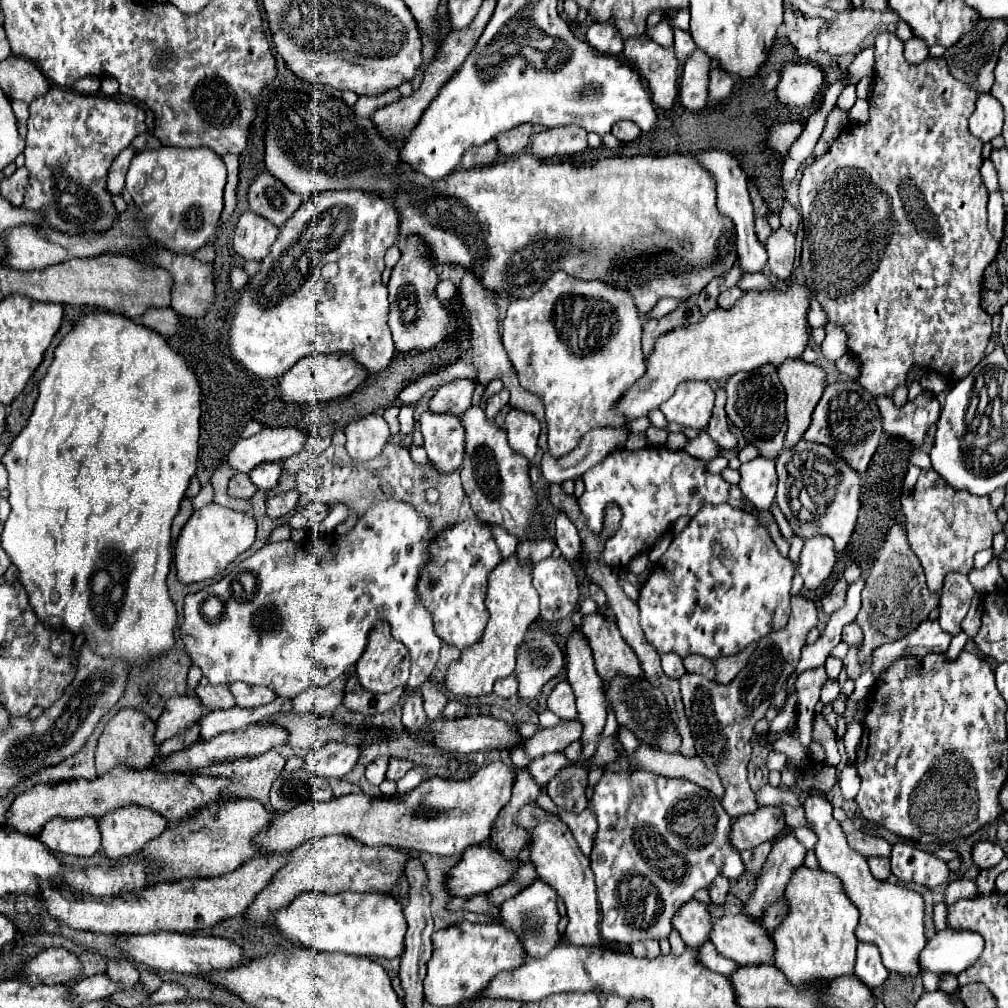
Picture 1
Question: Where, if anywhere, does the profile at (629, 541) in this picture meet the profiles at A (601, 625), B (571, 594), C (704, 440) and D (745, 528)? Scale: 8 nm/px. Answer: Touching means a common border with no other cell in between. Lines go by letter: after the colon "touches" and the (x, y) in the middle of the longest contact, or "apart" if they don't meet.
A: apart
B: apart
C: touches (693, 455)
D: touches (706, 505)

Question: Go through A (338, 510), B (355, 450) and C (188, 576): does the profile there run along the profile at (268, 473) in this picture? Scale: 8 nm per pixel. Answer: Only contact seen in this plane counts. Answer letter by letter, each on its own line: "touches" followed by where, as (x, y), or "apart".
A: apart
B: apart
C: apart

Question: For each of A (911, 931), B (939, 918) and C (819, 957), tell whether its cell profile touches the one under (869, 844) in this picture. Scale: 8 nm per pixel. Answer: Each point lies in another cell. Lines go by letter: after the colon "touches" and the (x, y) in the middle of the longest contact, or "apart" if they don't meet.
A: touches (846, 837)
B: apart
C: apart

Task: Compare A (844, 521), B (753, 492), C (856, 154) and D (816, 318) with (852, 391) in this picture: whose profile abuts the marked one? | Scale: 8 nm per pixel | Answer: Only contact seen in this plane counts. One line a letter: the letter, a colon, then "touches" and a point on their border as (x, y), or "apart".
A: touches (836, 454)
B: apart
C: touches (865, 387)
D: apart

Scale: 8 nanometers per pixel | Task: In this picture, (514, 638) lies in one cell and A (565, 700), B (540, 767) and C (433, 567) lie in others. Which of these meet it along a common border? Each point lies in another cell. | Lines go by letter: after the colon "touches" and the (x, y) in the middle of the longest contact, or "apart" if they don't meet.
A: apart
B: apart
C: touches (486, 607)

